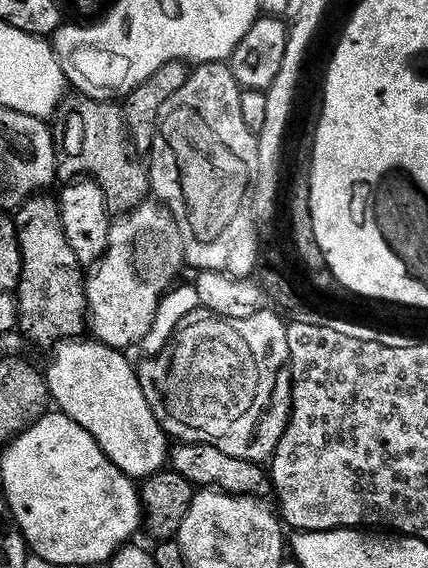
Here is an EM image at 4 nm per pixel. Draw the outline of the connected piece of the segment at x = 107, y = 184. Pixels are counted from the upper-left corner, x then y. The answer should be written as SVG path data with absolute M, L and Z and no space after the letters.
M79 93L65 94L54 112L50 126L52 139L56 143L56 173L61 180L68 181L73 177L93 179L102 189L104 200L108 202L109 208L116 213L131 211L149 194L148 172L145 164L135 159L137 156L130 146L128 130L124 127L123 110L115 102L106 99L91 99Z

